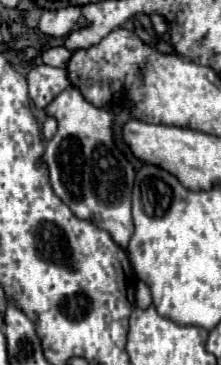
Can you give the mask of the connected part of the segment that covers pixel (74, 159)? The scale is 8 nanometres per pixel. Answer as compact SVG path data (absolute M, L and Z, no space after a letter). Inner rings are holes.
M70 85L46 107L46 111L58 121L58 133L46 143L44 151L54 193L76 217L88 219L96 227L108 231L112 241L124 249L134 231L130 215L134 167L116 147L112 129L116 119L114 107L94 107L80 95L78 87Z

